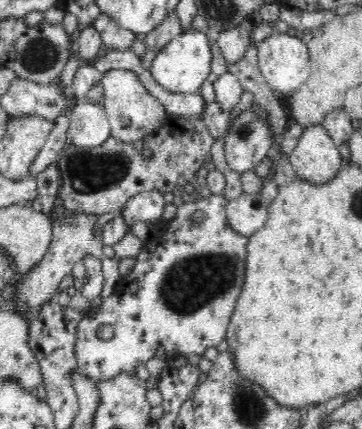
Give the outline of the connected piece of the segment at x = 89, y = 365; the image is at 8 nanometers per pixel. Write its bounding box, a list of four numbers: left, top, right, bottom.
[75,194,248,381]

